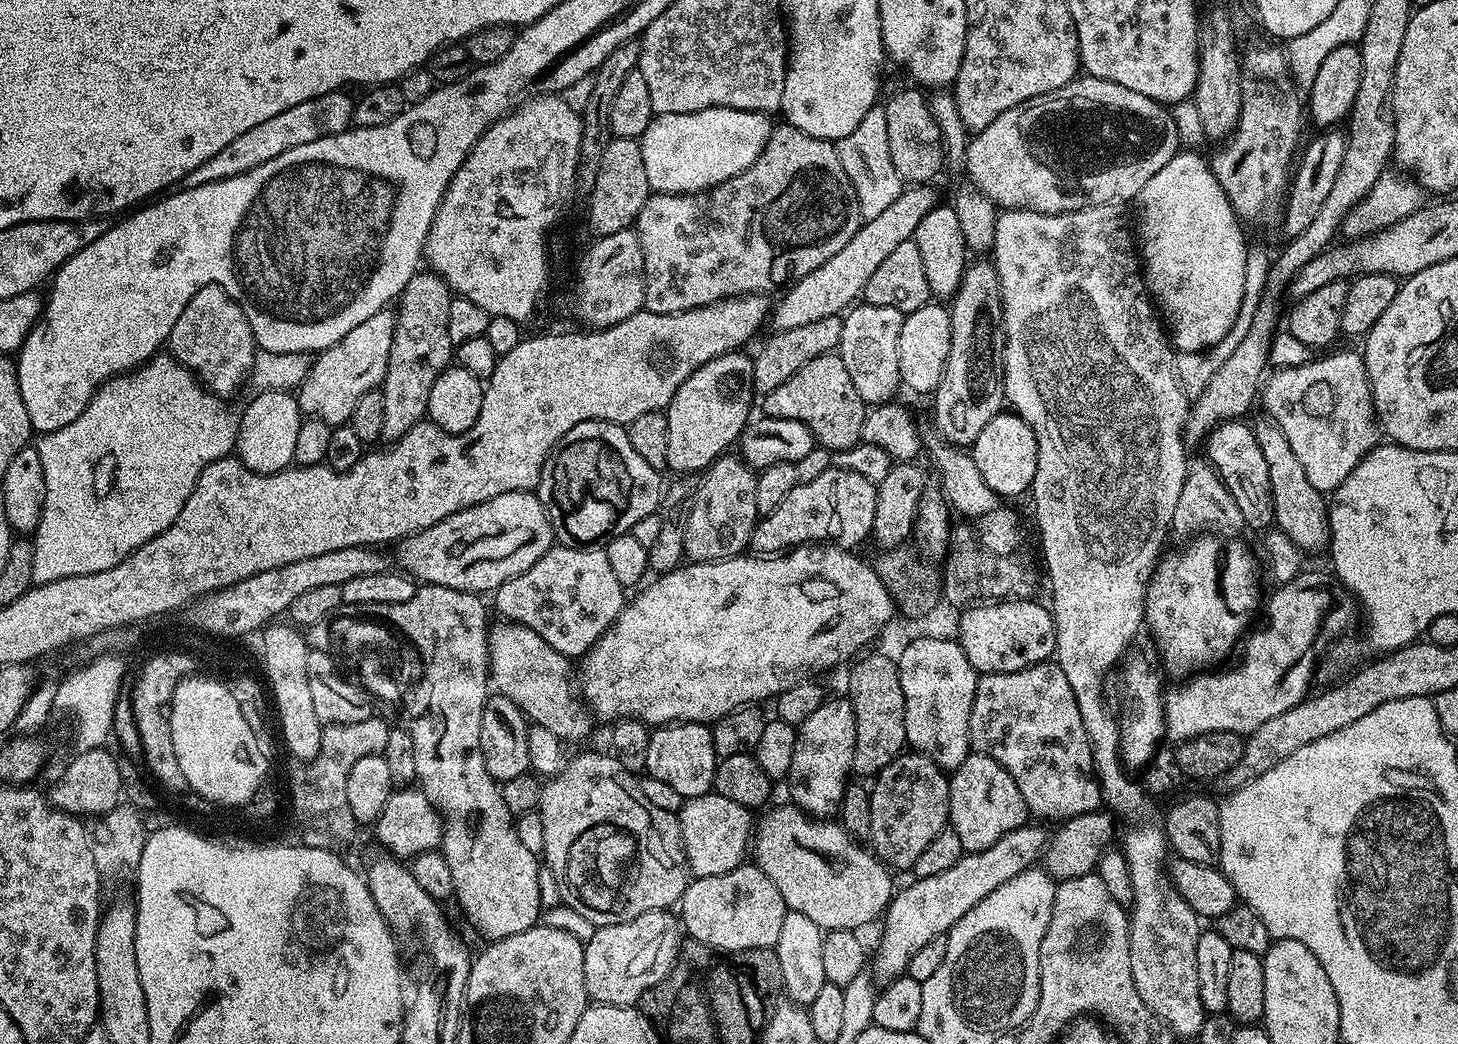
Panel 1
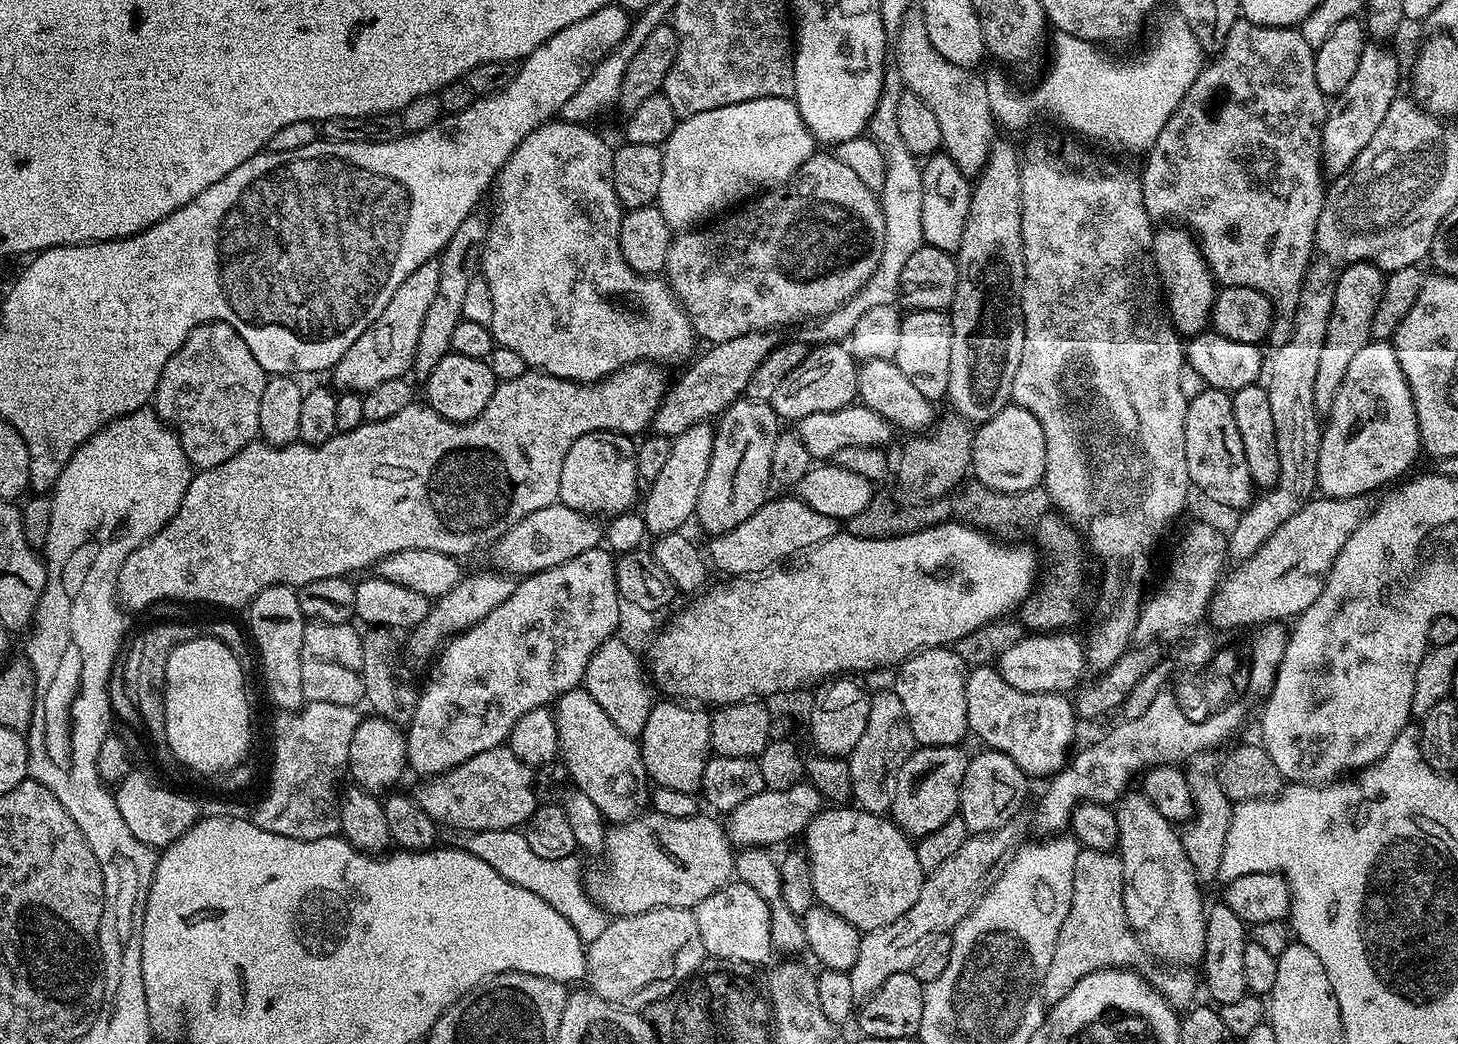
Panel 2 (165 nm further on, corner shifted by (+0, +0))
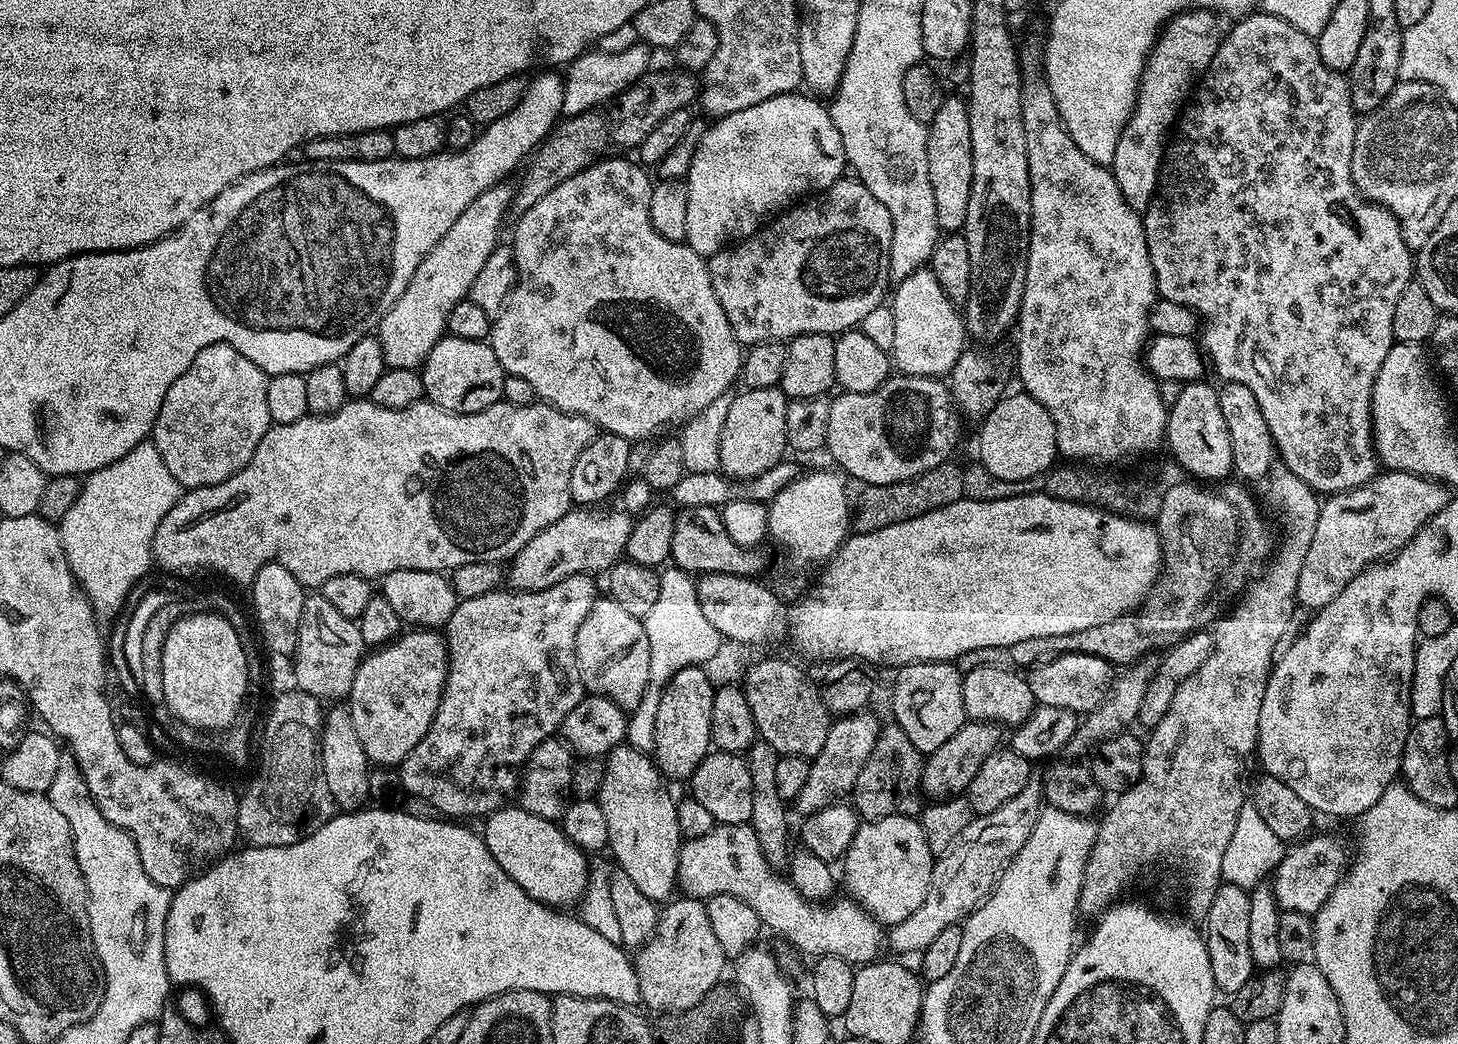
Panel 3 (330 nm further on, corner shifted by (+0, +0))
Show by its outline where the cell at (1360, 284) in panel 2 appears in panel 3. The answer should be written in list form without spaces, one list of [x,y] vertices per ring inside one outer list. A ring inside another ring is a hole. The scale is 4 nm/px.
[[[1256,10],[1256,11],[1253,11],[1253,12],[1252,12],[1252,13],[1251,13],[1251,14],[1244,14],[1244,15],[1241,15],[1241,16],[1240,16],[1240,17],[1239,17],[1239,19],[1237,19],[1237,20],[1240,20],[1240,21],[1238,21],[1238,22],[1237,22],[1237,24],[1236,24],[1236,25],[1234,25],[1234,26],[1233,26],[1233,28],[1232,28],[1232,29],[1230,29],[1230,30],[1229,30],[1229,32],[1228,32],[1228,29],[1227,29],[1227,32],[1226,32],[1226,35],[1225,35],[1225,36],[1224,36],[1224,37],[1223,37],[1223,39],[1221,39],[1221,42],[1220,42],[1220,48],[1219,48],[1219,49],[1218,49],[1218,51],[1216,51],[1216,53],[1215,53],[1215,54],[1214,54],[1214,58],[1213,58],[1213,59],[1212,59],[1212,61],[1211,61],[1211,62],[1210,62],[1210,66],[1209,66],[1209,67],[1208,67],[1208,71],[1207,71],[1207,72],[1205,72],[1205,73],[1204,73],[1204,75],[1203,75],[1203,76],[1201,76],[1201,77],[1200,77],[1200,79],[1199,79],[1199,81],[1198,81],[1198,83],[1197,83],[1197,84],[1196,84],[1196,85],[1195,85],[1195,88],[1194,88],[1194,91],[1193,91],[1193,92],[1192,92],[1192,93],[1191,93],[1191,96],[1190,96],[1190,99],[1189,99],[1189,100],[1188,100],[1188,101],[1187,101],[1187,103],[1185,103],[1185,105],[1184,105],[1184,107],[1183,107],[1183,109],[1182,109],[1182,111],[1181,111],[1181,113],[1180,113],[1180,115],[1179,115],[1179,117],[1178,117],[1178,119],[1177,119],[1177,121],[1176,121],[1176,123],[1175,123],[1175,125],[1174,125],[1174,131],[1173,131],[1173,132],[1172,132],[1172,133],[1171,133],[1171,136],[1170,136],[1170,139],[1169,139],[1169,141],[1168,141],[1168,143],[1167,143],[1167,145],[1166,145],[1166,147],[1165,147],[1165,150],[1164,150],[1164,162],[1163,162],[1163,164],[1161,164],[1161,166],[1160,166],[1160,178],[1159,178],[1159,181],[1158,181],[1158,187],[1157,187],[1157,190],[1156,190],[1156,192],[1155,192],[1155,194],[1153,194],[1153,195],[1152,195],[1152,201],[1150,201],[1150,203],[1148,203],[1148,209],[1147,209],[1147,210],[1146,210],[1146,211],[1145,211],[1145,212],[1144,212],[1144,213],[1142,213],[1142,219],[1143,219],[1143,222],[1144,222],[1144,233],[1145,233],[1145,234],[1146,234],[1146,246],[1147,246],[1147,247],[1148,247],[1148,249],[1149,249],[1149,250],[1150,250],[1150,266],[1151,266],[1151,267],[1152,267],[1152,269],[1153,269],[1153,270],[1154,270],[1154,278],[1155,278],[1155,279],[1156,279],[1156,291],[1157,291],[1157,293],[1159,293],[1159,295],[1160,295],[1160,296],[1161,296],[1161,297],[1163,297],[1163,299],[1166,299],[1166,300],[1173,300],[1173,301],[1174,301],[1174,303],[1180,303],[1180,304],[1181,304],[1181,305],[1182,305],[1182,306],[1183,306],[1183,307],[1186,307],[1186,308],[1189,308],[1189,309],[1192,309],[1192,311],[1194,311],[1194,313],[1196,313],[1196,314],[1199,314],[1199,315],[1200,315],[1200,316],[1201,316],[1201,317],[1203,317],[1203,315],[1204,315],[1204,316],[1208,316],[1208,321],[1206,321],[1206,322],[1205,322],[1205,324],[1204,324],[1204,321],[1203,321],[1203,324],[1202,324],[1202,332],[1203,332],[1203,328],[1204,328],[1204,340],[1203,340],[1203,339],[1202,339],[1202,352],[1203,352],[1203,355],[1204,355],[1204,356],[1205,356],[1205,357],[1206,357],[1206,360],[1207,360],[1207,363],[1208,363],[1208,364],[1209,364],[1209,365],[1210,365],[1210,368],[1211,368],[1211,371],[1212,371],[1212,368],[1213,368],[1213,370],[1214,370],[1214,371],[1216,371],[1216,372],[1217,372],[1217,374],[1218,374],[1218,375],[1220,375],[1220,376],[1221,376],[1221,377],[1220,377],[1220,378],[1219,378],[1219,379],[1220,379],[1220,380],[1221,380],[1221,381],[1224,381],[1224,382],[1231,382],[1231,383],[1234,383],[1234,384],[1249,384],[1249,383],[1251,383],[1251,380],[1252,380],[1252,377],[1250,377],[1250,374],[1249,374],[1249,372],[1248,372],[1248,361],[1250,361],[1250,360],[1251,360],[1251,358],[1252,358],[1252,354],[1251,354],[1251,352],[1252,352],[1252,349],[1254,349],[1254,348],[1258,348],[1258,350],[1259,350],[1259,352],[1260,352],[1260,353],[1261,353],[1261,354],[1262,354],[1262,356],[1263,356],[1263,358],[1264,358],[1264,359],[1265,359],[1265,360],[1266,360],[1266,362],[1267,362],[1267,364],[1268,364],[1268,366],[1269,366],[1269,368],[1270,368],[1270,370],[1271,370],[1271,372],[1272,372],[1272,374],[1273,374],[1273,376],[1274,376],[1274,378],[1275,378],[1275,380],[1276,380],[1276,384],[1262,384],[1262,385],[1260,385],[1260,384],[1259,384],[1259,383],[1255,383],[1255,384],[1254,384],[1254,385],[1253,385],[1253,387],[1252,387],[1252,388],[1253,388],[1253,390],[1254,390],[1254,398],[1258,398],[1258,406],[1262,406],[1262,414],[1263,414],[1263,415],[1264,415],[1264,417],[1265,417],[1265,418],[1266,418],[1266,426],[1270,426],[1270,434],[1271,434],[1271,435],[1272,435],[1272,437],[1273,437],[1273,438],[1274,438],[1274,442],[1275,442],[1275,443],[1276,443],[1276,450],[1277,450],[1277,453],[1278,453],[1278,456],[1279,456],[1279,459],[1280,459],[1280,460],[1281,460],[1281,461],[1282,461],[1282,464],[1283,464],[1283,467],[1285,467],[1285,468],[1288,468],[1288,469],[1290,469],[1290,470],[1291,470],[1291,472],[1293,472],[1293,473],[1294,473],[1294,474],[1298,474],[1298,478],[1302,478],[1302,482],[1306,482],[1306,483],[1307,483],[1307,484],[1308,484],[1308,485],[1309,485],[1309,486],[1311,486],[1311,488],[1312,488],[1312,489],[1313,489],[1313,490],[1315,490],[1315,491],[1316,491],[1316,492],[1317,492],[1317,493],[1318,493],[1318,494],[1335,494],[1335,493],[1337,493],[1337,492],[1349,492],[1349,490],[1351,490],[1351,489],[1352,489],[1352,488],[1357,488],[1357,487],[1358,487],[1358,486],[1362,486],[1362,485],[1363,485],[1363,484],[1365,484],[1365,483],[1366,483],[1366,482],[1370,482],[1370,481],[1371,481],[1371,480],[1373,480],[1373,478],[1375,478],[1375,477],[1376,477],[1376,476],[1377,476],[1377,474],[1378,474],[1378,457],[1377,457],[1377,454],[1376,454],[1376,449],[1375,449],[1375,447],[1374,447],[1374,445],[1373,445],[1373,443],[1372,443],[1372,387],[1373,387],[1373,386],[1374,386],[1374,378],[1378,378],[1378,370],[1382,370],[1382,362],[1384,362],[1384,361],[1385,361],[1385,360],[1386,360],[1386,354],[1390,354],[1390,350],[1391,350],[1391,349],[1392,349],[1392,345],[1393,345],[1393,343],[1394,343],[1394,339],[1393,339],[1393,335],[1392,335],[1392,331],[1393,331],[1393,330],[1394,330],[1394,310],[1395,310],[1395,306],[1396,306],[1396,305],[1397,305],[1397,304],[1398,304],[1398,300],[1399,300],[1399,298],[1400,298],[1400,296],[1401,296],[1401,295],[1402,295],[1402,294],[1403,294],[1403,291],[1404,291],[1404,290],[1406,290],[1406,288],[1407,288],[1407,286],[1408,286],[1408,284],[1409,284],[1409,283],[1411,283],[1411,282],[1412,282],[1412,281],[1413,281],[1413,280],[1414,280],[1414,252],[1413,252],[1413,249],[1411,249],[1411,248],[1408,248],[1408,247],[1407,247],[1407,246],[1406,246],[1406,242],[1405,242],[1405,241],[1404,241],[1404,239],[1403,239],[1403,238],[1402,238],[1402,230],[1401,230],[1401,229],[1400,229],[1400,222],[1399,222],[1399,220],[1397,220],[1397,219],[1396,219],[1396,216],[1395,216],[1395,215],[1394,215],[1394,214],[1390,214],[1390,213],[1389,213],[1389,212],[1387,212],[1387,210],[1386,210],[1386,209],[1384,209],[1384,208],[1383,208],[1383,206],[1381,206],[1381,204],[1374,204],[1374,203],[1372,203],[1372,201],[1371,201],[1371,200],[1365,200],[1365,199],[1364,199],[1364,197],[1363,197],[1363,196],[1361,196],[1361,195],[1360,195],[1360,193],[1359,193],[1359,192],[1357,192],[1357,190],[1356,190],[1356,184],[1355,184],[1355,183],[1354,183],[1354,181],[1352,181],[1352,155],[1353,155],[1353,154],[1354,154],[1354,138],[1355,138],[1355,137],[1356,137],[1356,126],[1357,126],[1357,123],[1358,123],[1358,113],[1357,113],[1357,111],[1356,111],[1356,109],[1355,109],[1355,108],[1353,108],[1353,107],[1352,107],[1352,92],[1351,92],[1351,90],[1349,90],[1349,89],[1348,89],[1348,82],[1347,82],[1347,79],[1345,79],[1345,77],[1344,77],[1344,76],[1343,76],[1343,75],[1341,75],[1341,73],[1339,73],[1339,72],[1335,72],[1335,71],[1334,71],[1334,70],[1330,70],[1330,69],[1329,69],[1329,68],[1328,68],[1328,67],[1326,67],[1326,65],[1325,65],[1325,64],[1324,64],[1324,63],[1323,63],[1323,62],[1322,62],[1322,58],[1321,58],[1321,57],[1320,57],[1320,55],[1319,55],[1319,54],[1318,54],[1318,46],[1317,46],[1317,45],[1316,45],[1316,41],[1315,41],[1315,39],[1313,39],[1313,37],[1310,37],[1310,36],[1307,36],[1307,35],[1306,35],[1306,34],[1302,34],[1302,30],[1298,30],[1298,26],[1290,26],[1290,22],[1286,22],[1286,21],[1285,21],[1285,20],[1283,20],[1283,19],[1282,19],[1282,18],[1278,18],[1278,17],[1277,17],[1277,16],[1275,16],[1275,15],[1274,15],[1274,14],[1270,14],[1270,13],[1269,13],[1269,12],[1265,12],[1265,11],[1263,11],[1263,10]],[[1272,244],[1304,244],[1304,248],[1300,248],[1300,256],[1296,256],[1296,264],[1292,264],[1292,272],[1288,272],[1288,276],[1276,276],[1276,284],[1272,284]],[[1296,322],[1300,322],[1300,326],[1298,326],[1298,328],[1300,328],[1300,340],[1302,340],[1302,338],[1304,338],[1304,334],[1308,334],[1308,336],[1306,336],[1306,338],[1312,338],[1312,340],[1314,340],[1314,342],[1308,342],[1308,344],[1304,344],[1304,342],[1300,342],[1300,348],[1298,348],[1298,350],[1296,350],[1296,346],[1290,346],[1290,328],[1296,328]]]

